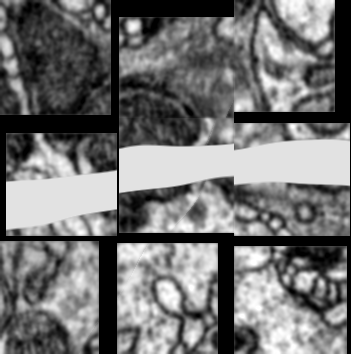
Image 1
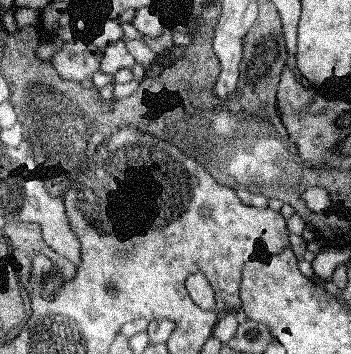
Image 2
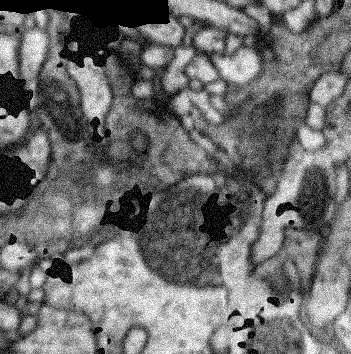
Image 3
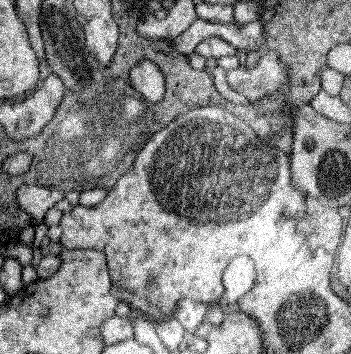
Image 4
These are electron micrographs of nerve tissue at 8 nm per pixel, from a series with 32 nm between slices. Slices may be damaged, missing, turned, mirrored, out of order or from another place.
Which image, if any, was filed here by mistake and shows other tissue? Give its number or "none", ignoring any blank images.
none

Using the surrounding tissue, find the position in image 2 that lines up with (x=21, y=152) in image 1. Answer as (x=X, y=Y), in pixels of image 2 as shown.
(x=14, y=201)

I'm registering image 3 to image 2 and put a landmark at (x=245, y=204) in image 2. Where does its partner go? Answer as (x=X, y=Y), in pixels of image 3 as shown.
(x=85, y=258)

